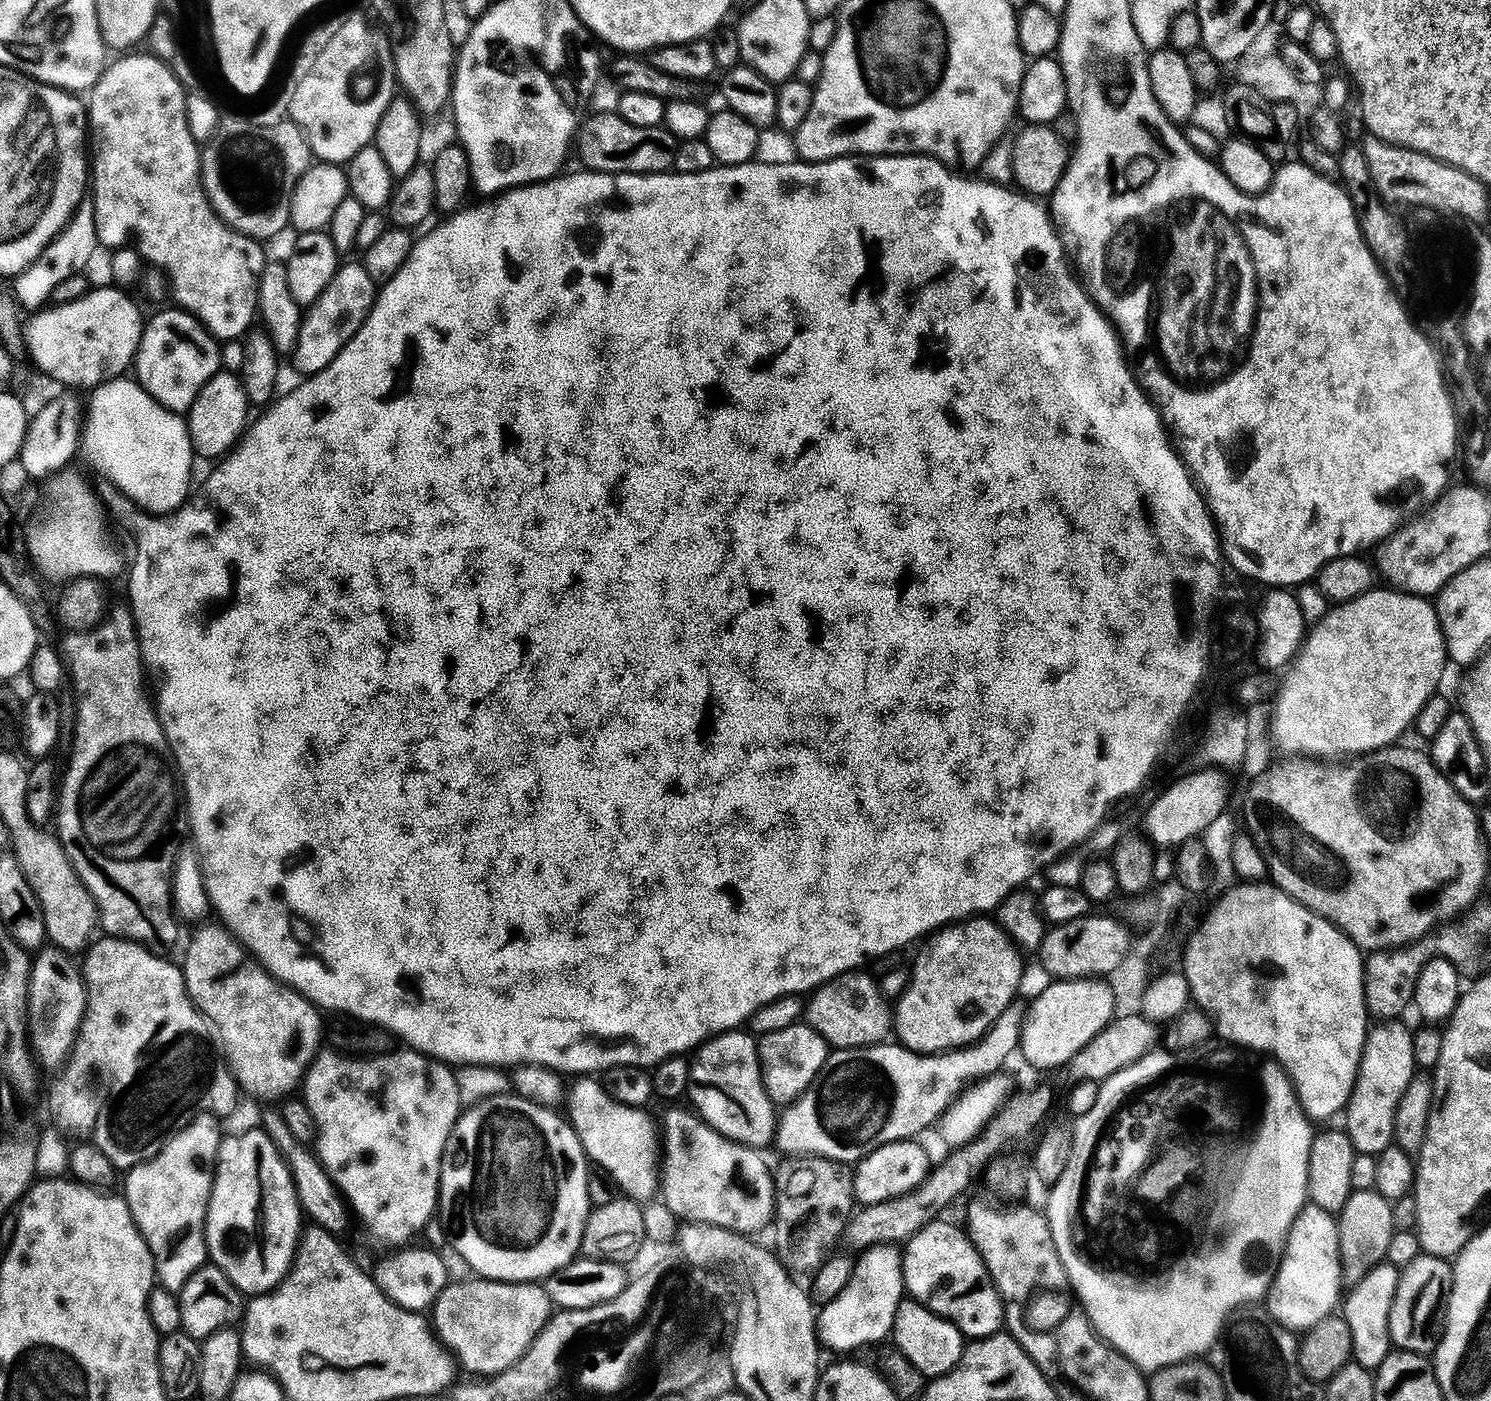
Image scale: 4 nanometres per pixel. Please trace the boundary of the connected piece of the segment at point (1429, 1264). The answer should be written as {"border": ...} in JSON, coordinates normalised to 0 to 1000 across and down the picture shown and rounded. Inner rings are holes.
{"border":[[[952,897],[947,899],[939,909],[938,924],[935,926],[935,932],[932,935],[932,955],[938,964],[948,965],[952,968],[960,969],[966,960],[966,954],[958,954],[960,951],[960,944],[963,942],[963,936],[966,936],[970,924],[974,921],[973,901],[965,899],[963,897]]]}

